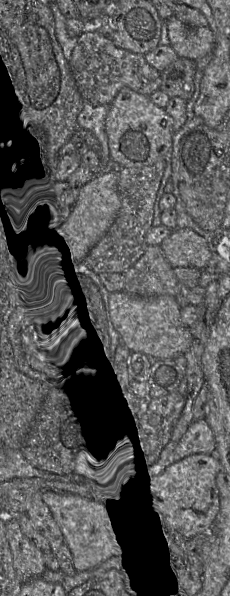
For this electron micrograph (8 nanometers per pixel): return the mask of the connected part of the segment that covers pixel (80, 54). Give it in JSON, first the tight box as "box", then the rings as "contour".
{"box":[69,26,161,105],"contour":[[[96,26],[90,27],[77,38],[69,67],[84,102],[91,105],[110,105],[124,87],[150,96],[161,85],[161,72],[152,67],[144,55],[116,47],[110,38],[96,30]]]}

